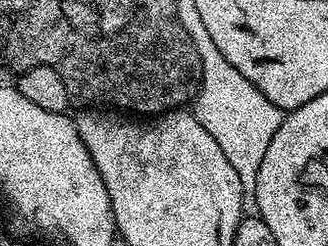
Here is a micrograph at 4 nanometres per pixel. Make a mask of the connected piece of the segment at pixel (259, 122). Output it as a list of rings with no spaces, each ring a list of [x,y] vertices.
[[[182,19],[180,25],[192,37],[192,41],[198,46],[198,55],[202,58],[202,83],[198,87],[198,94],[192,100],[192,113],[216,137],[216,145],[224,149],[224,157],[232,161],[232,169],[240,177],[242,186],[242,209],[246,213],[257,212],[256,205],[256,173],[260,169],[260,161],[264,161],[264,149],[272,141],[276,129],[280,129],[284,113],[240,69],[232,66],[216,49],[212,37],[208,37],[208,29],[204,29],[204,20]]]

